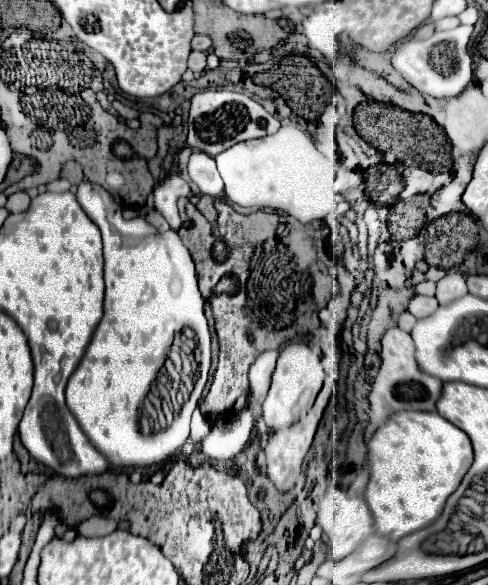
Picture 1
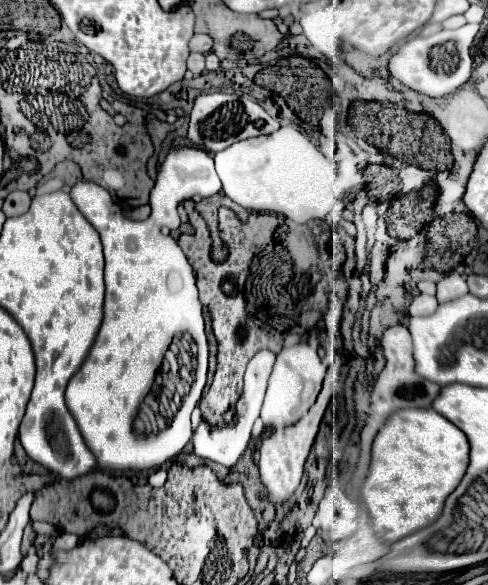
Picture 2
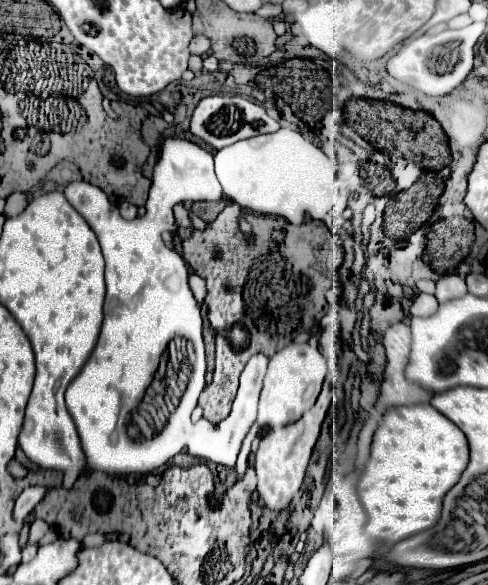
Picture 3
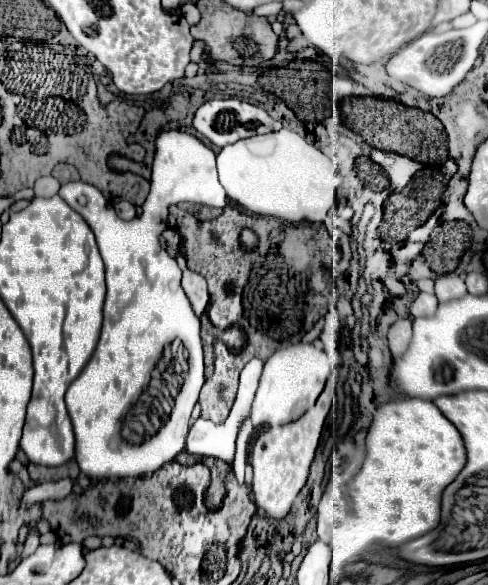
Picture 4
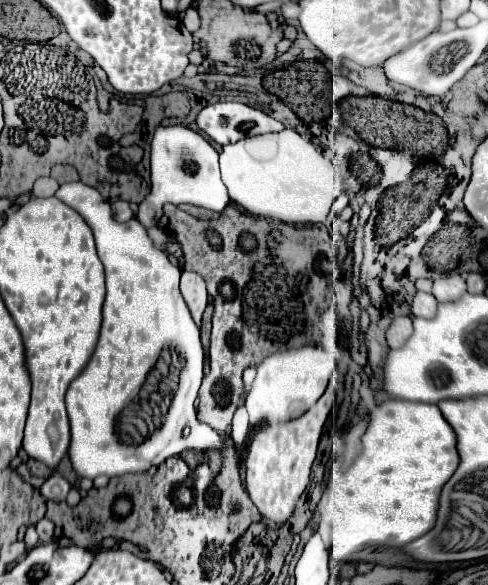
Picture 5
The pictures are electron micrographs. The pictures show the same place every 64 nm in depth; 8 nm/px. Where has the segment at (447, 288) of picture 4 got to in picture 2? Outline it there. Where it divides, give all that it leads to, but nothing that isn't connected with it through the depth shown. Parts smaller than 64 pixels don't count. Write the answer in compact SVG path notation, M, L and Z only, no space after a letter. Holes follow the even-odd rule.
M456 272L446 274L446 276L438 282L438 294L436 294L436 298L438 298L440 304L444 304L444 302L448 302L448 300L454 300L454 298L460 298L460 296L464 296L464 294L468 294L466 280L464 280L460 274L456 274Z

